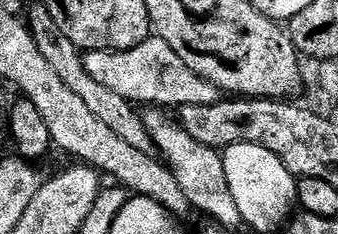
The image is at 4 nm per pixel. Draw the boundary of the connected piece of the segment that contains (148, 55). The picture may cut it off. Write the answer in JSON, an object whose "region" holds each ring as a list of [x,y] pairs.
{"region":[[[158,37],[147,39],[133,49],[119,52],[91,51],[84,54],[83,65],[99,85],[113,91],[132,105],[154,105],[159,109],[178,109],[185,105],[213,105],[220,102],[221,92],[209,81],[197,77],[169,45]]]}

